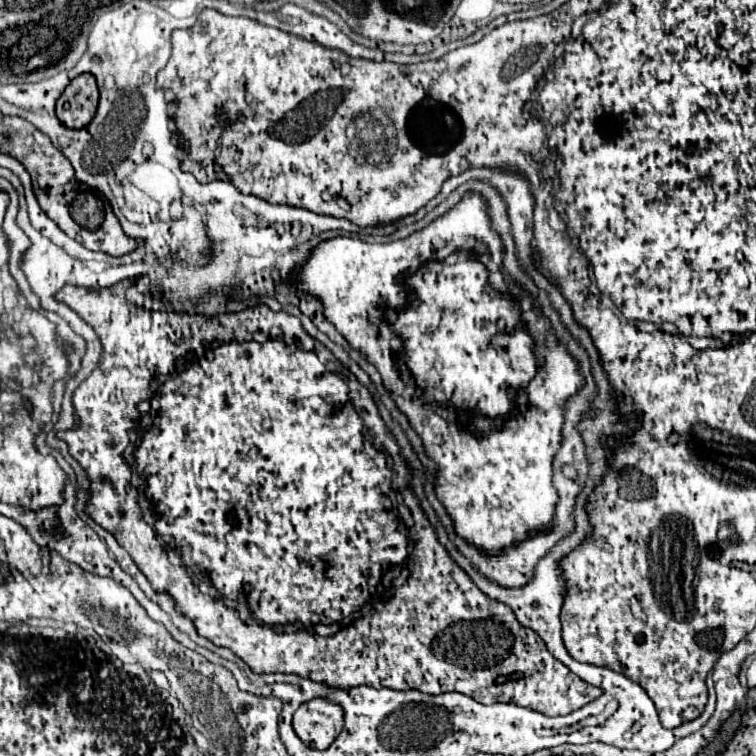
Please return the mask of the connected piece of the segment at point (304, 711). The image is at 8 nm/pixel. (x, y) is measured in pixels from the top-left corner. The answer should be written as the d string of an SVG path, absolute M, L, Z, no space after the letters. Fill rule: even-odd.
M314 698L306 704L302 704L294 712L292 720L296 736L310 748L324 750L328 748L336 736L340 734L344 720L342 720L342 708L338 704L330 704L322 698Z

